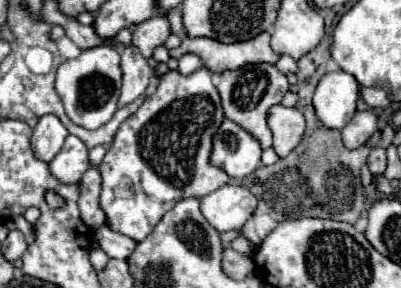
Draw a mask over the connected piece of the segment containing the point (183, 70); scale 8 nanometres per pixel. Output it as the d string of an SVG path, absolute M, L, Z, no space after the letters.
M187 53L185 57L179 59L179 73L181 75L189 75L193 71L197 71L201 67L201 59L199 57L193 57L191 53Z

